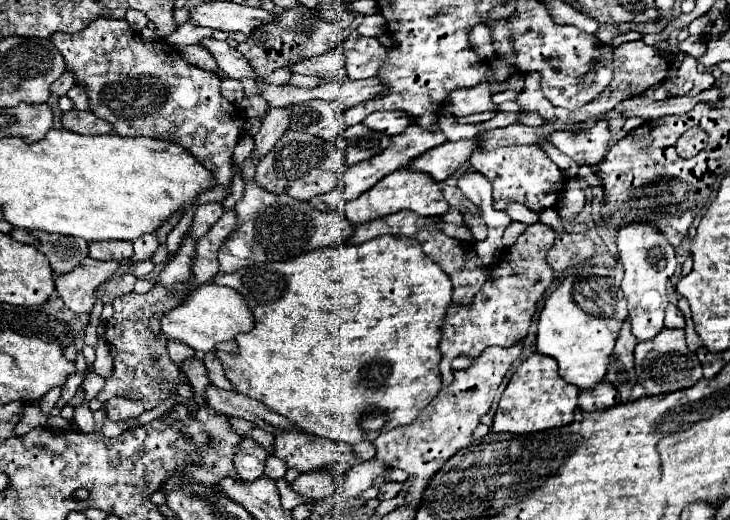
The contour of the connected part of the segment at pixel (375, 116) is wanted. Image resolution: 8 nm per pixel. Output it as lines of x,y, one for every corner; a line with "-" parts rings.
373,112
363,120
363,124
367,124
367,128
371,130
395,136
397,132
403,132
403,128
411,126
413,118
407,116
405,112

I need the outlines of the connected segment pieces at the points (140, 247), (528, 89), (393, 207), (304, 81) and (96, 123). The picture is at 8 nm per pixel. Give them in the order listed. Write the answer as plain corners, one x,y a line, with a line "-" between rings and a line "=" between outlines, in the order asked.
147,234
147,236
141,236
133,242
135,246
135,254
131,258
131,264
137,264
137,262
143,262
143,260
149,260
157,248
159,248
159,242
157,242
157,234
=
531,72
525,76
525,90
517,96
517,102
525,112
537,112
547,120
573,122
573,120
587,118
587,106
581,110
573,110
573,112
553,106
541,92
541,74
539,72
=
403,168
403,170
387,176
387,180
379,180
379,184
375,184
371,190
363,192
363,196
359,196
357,200
347,202
345,212
347,212
347,218
351,220
351,224
365,224
369,220
383,218
383,216
395,214
399,210
413,210
421,216
443,216
449,210
449,204
443,200
445,198
441,194
439,182
435,182
425,172
413,172
413,170
=
295,74
291,76
291,80
287,82
287,86
297,86
297,88
313,88
317,86
321,80
315,78
315,76
301,76
301,74
=
69,110
61,116
61,124
65,130
75,132
75,134
113,134
111,124
95,118
95,114
91,114
91,110
87,110
87,112

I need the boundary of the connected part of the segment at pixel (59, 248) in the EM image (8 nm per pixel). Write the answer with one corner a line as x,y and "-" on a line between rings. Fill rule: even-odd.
13,228
11,236
17,242
25,242
35,246
39,252
43,252
55,274
65,274
71,272
75,266
79,266
87,252
89,244
83,238
73,238
73,236
59,236
59,234
49,234
43,230
27,232
23,228

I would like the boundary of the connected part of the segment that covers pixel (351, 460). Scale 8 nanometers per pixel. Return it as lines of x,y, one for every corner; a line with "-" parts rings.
281,432
281,434
277,434
275,436
275,456
285,460
289,468
297,468
299,472
321,470
325,464
331,464
331,462
345,462
349,466
363,462
361,458
355,456
353,446
343,444
343,442
335,442
331,438
315,438
315,436
303,434
303,432

